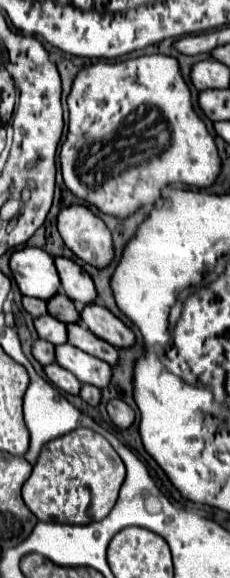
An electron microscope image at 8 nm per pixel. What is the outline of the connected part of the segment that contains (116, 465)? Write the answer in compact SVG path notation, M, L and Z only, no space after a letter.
M80 427L42 447L30 479L22 487L22 497L40 521L88 525L112 511L124 479L124 463L112 445L100 433Z

